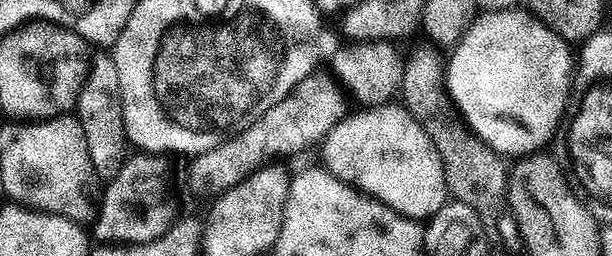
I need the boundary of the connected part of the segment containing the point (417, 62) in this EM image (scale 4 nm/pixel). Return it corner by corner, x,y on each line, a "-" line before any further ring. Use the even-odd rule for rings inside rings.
423,40
406,53
399,89
400,103
423,126
431,146
439,150
443,162
443,178
452,199
471,206
480,214
482,220
493,222
498,219
501,206
507,198
507,164
500,155
488,148
471,131
463,119
445,85
446,63
442,51
430,41
-
505,164
506,168
505,168

